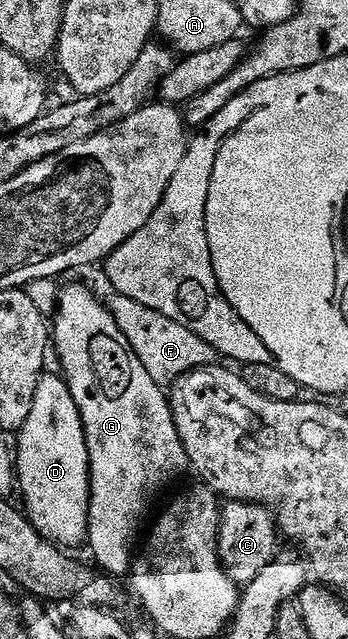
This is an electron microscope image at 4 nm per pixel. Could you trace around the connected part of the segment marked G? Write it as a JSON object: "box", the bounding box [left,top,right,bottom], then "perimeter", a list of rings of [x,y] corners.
{"box":[54,284,190,577],"perimeter":[[[72,284],[60,296],[60,306],[56,310],[56,324],[54,320],[54,352],[60,355],[60,364],[62,375],[68,381],[68,389],[74,398],[74,402],[80,411],[80,417],[84,423],[84,433],[86,434],[86,442],[88,443],[88,457],[90,458],[90,470],[92,471],[92,504],[88,507],[88,539],[87,547],[92,547],[92,556],[96,559],[95,567],[99,571],[113,577],[127,577],[134,568],[134,555],[132,556],[132,547],[136,544],[136,535],[140,532],[140,527],[144,524],[144,519],[148,516],[148,511],[152,508],[152,503],[160,496],[160,491],[167,486],[171,480],[176,480],[185,471],[189,471],[190,465],[188,455],[182,444],[182,438],[176,429],[174,422],[174,414],[172,413],[172,405],[166,392],[163,392],[161,385],[154,378],[150,378],[150,374],[146,370],[146,366],[142,366],[142,362],[138,358],[138,354],[130,346],[130,342],[126,338],[126,334],[122,334],[122,330],[118,326],[115,316],[107,307],[100,305],[100,300],[88,288],[83,288],[80,284]]]}

